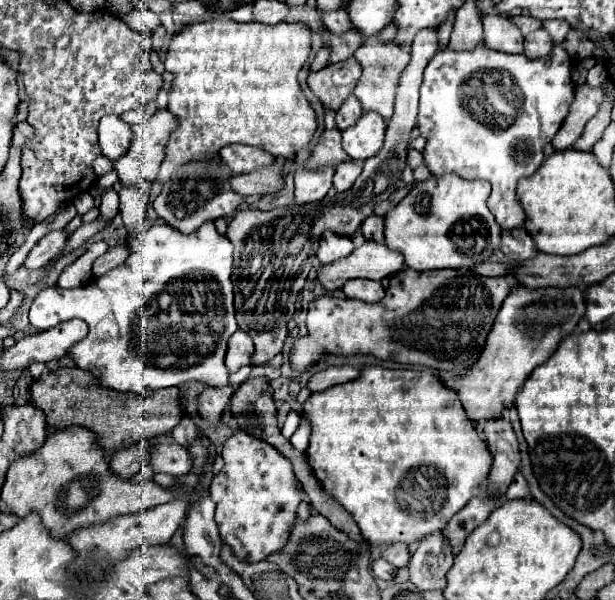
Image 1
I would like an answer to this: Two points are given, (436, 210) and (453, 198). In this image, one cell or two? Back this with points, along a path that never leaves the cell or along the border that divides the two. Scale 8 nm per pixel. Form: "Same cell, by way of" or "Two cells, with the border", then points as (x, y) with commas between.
Same cell, by way of (444, 204)

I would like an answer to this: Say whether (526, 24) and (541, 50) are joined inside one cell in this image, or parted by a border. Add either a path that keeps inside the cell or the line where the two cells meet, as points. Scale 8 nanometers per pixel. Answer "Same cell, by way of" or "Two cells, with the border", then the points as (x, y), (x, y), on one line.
Two cells, with the border (527, 38), (531, 36), (531, 34), (535, 30), (542, 29)

